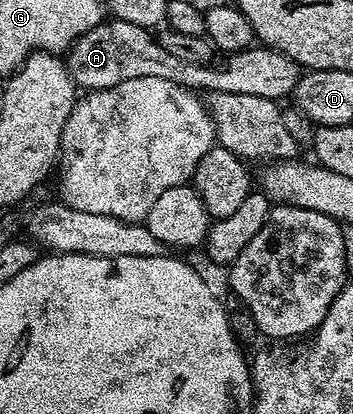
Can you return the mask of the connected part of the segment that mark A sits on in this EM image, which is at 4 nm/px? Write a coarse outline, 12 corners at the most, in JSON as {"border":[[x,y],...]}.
{"border":[[128,18],[67,49],[81,89],[142,76],[188,90],[291,97],[300,65],[267,46],[191,64]]}

